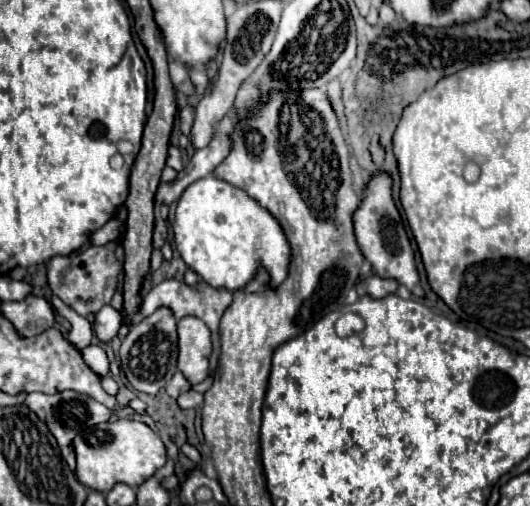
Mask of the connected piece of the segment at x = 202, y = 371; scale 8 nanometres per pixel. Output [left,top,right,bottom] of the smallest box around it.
[177,316,211,384]

